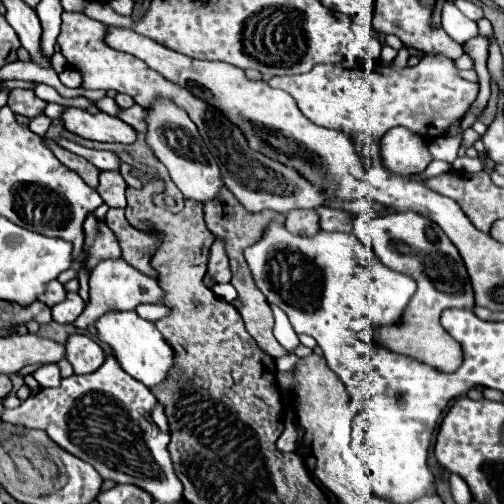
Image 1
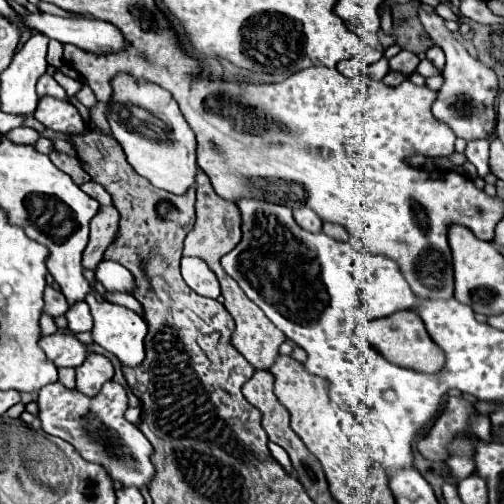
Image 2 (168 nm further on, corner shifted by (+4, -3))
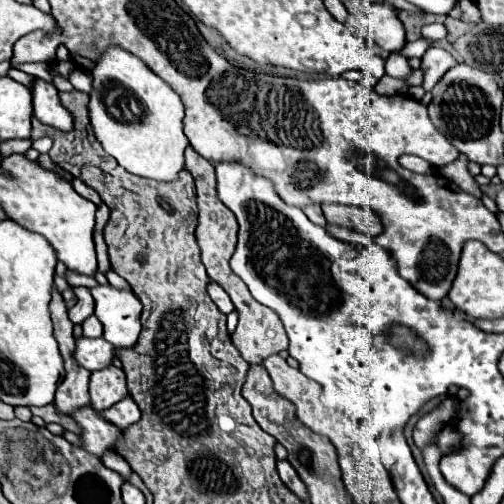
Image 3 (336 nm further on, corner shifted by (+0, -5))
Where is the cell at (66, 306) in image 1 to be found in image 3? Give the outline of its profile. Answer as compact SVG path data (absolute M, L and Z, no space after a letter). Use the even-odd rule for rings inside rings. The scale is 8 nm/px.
M91 315L85 323L83 323L83 335L85 337L101 337L103 335L103 325L99 323L99 319L95 315Z

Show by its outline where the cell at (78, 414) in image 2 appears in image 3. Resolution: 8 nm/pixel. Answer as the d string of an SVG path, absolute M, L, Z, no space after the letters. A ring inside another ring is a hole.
M79 409L73 413L73 419L83 427L83 445L85 451L101 457L105 451L115 449L115 441L121 437L121 431L109 421L101 419L93 409Z

